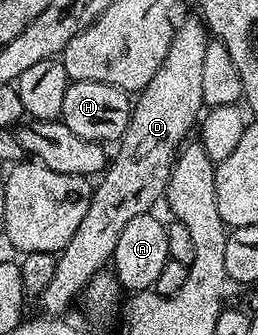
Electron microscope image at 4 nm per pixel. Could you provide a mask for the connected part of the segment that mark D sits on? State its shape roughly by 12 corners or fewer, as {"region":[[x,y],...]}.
{"region":[[206,22],[178,23],[39,295],[61,316],[164,197],[196,129]]}

